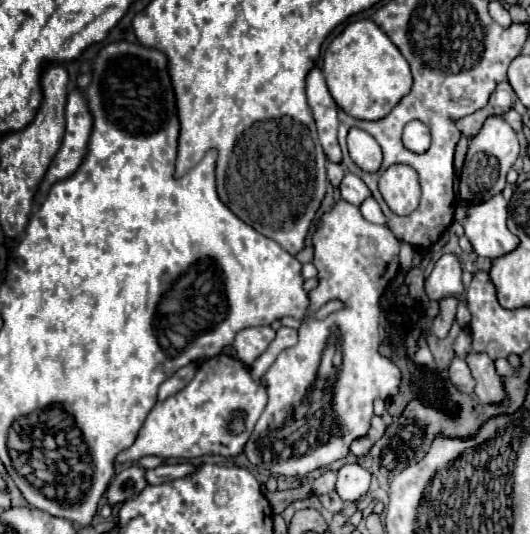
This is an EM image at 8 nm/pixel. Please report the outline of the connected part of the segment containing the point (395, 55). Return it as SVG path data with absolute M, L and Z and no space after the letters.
M358 19L346 25L346 29L328 45L322 59L322 73L326 77L332 99L348 115L358 119L380 119L410 91L412 75L406 59L398 47L372 23L370 19Z

